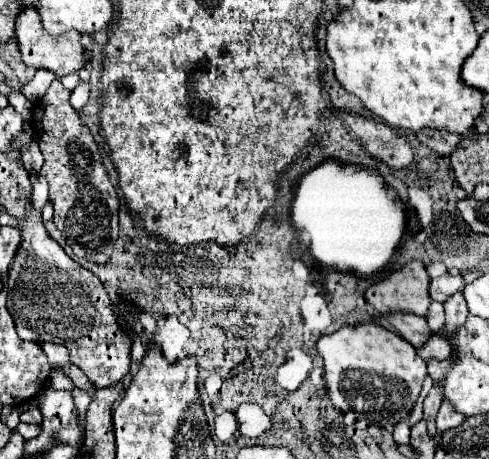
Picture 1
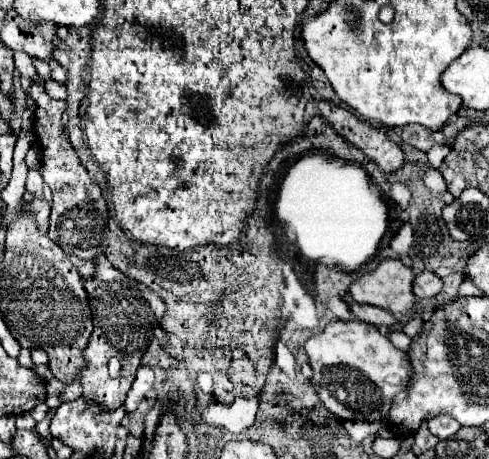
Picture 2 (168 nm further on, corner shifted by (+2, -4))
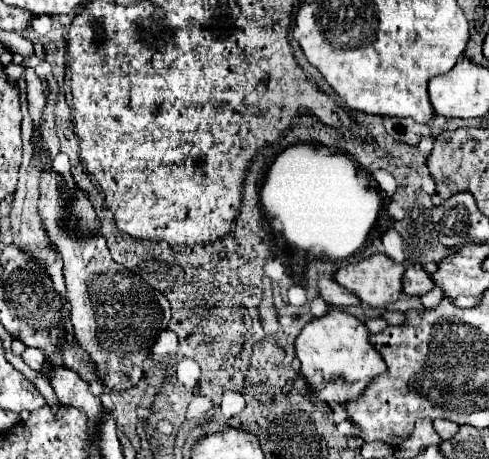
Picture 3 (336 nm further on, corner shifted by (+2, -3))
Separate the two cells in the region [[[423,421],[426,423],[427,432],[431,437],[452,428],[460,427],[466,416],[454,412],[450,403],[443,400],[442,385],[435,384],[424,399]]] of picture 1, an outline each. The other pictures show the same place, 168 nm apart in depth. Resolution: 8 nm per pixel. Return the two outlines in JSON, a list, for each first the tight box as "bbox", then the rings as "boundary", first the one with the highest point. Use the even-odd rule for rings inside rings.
[{"bbox":[423,384,444,437],"boundary":[[[435,384],[424,399],[423,421],[426,423],[427,432],[431,437],[439,436],[436,428],[436,414],[441,404],[444,403],[442,385]]]},{"bbox":[436,403,466,433],"boundary":[[[442,403],[436,414],[436,428],[438,433],[449,431],[452,428],[460,427],[466,416],[454,412],[450,403]]]}]

